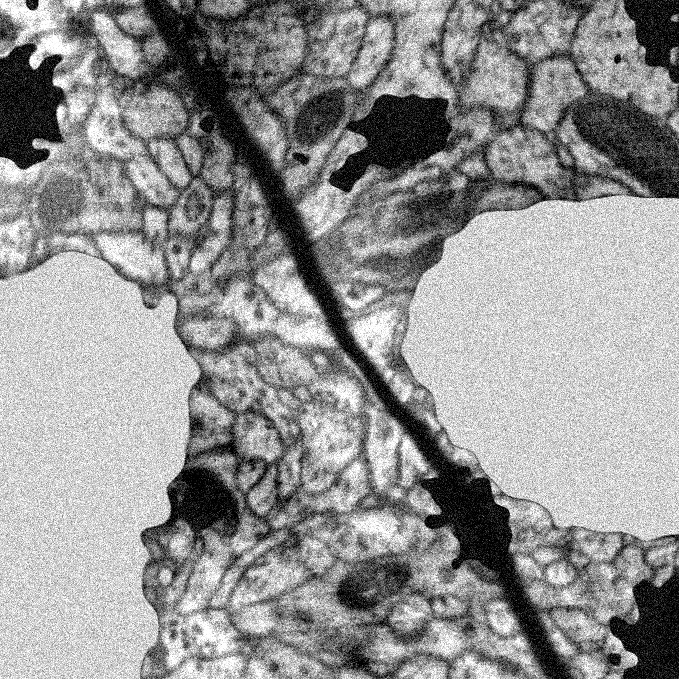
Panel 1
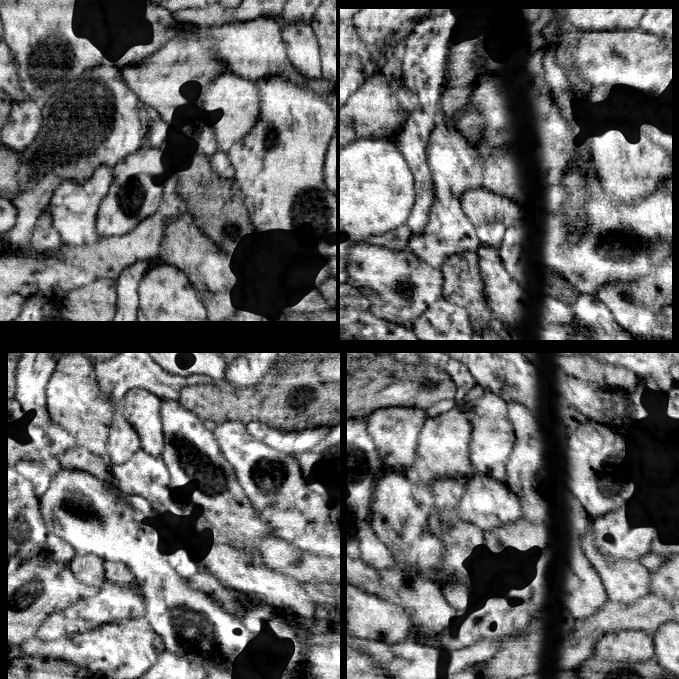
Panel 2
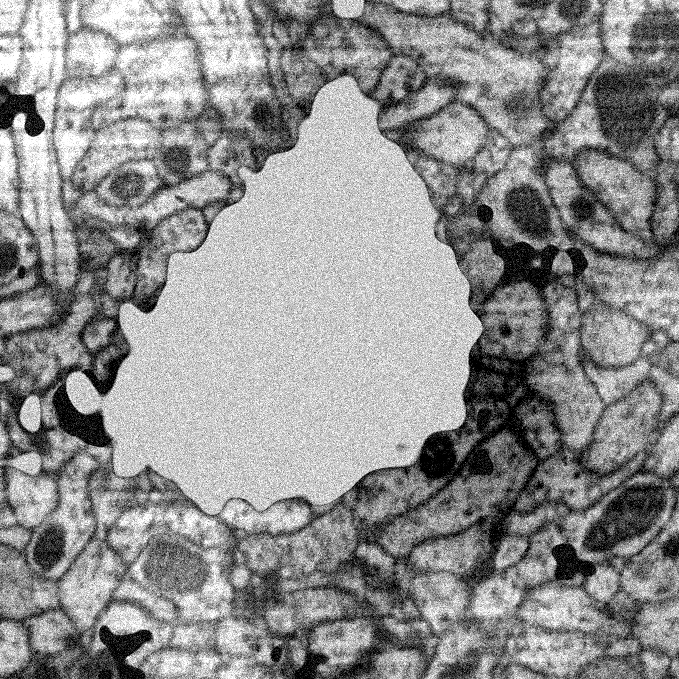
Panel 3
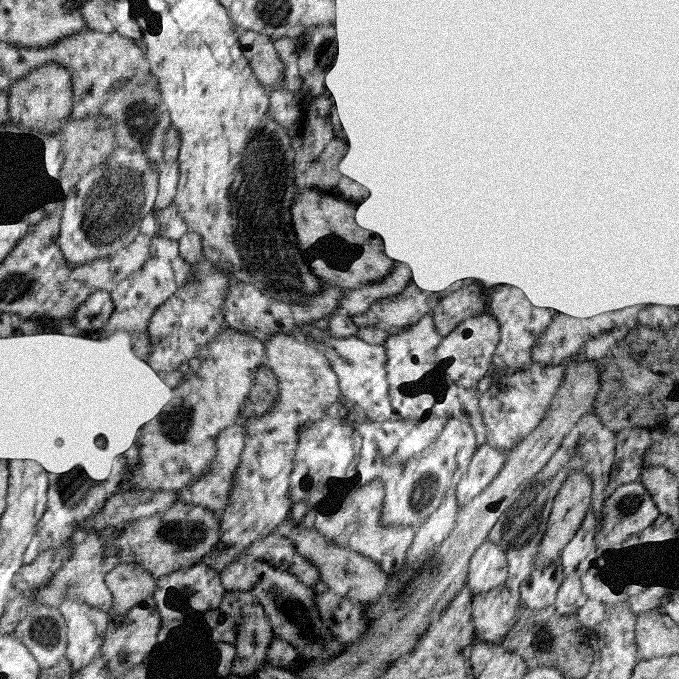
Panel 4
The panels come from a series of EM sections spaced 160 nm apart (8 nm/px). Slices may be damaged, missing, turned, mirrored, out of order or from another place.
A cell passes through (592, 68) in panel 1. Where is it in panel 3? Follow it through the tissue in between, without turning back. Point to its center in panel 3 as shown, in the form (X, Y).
(657, 0)

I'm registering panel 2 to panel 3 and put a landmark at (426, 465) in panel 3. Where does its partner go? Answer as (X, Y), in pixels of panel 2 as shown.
(278, 484)

